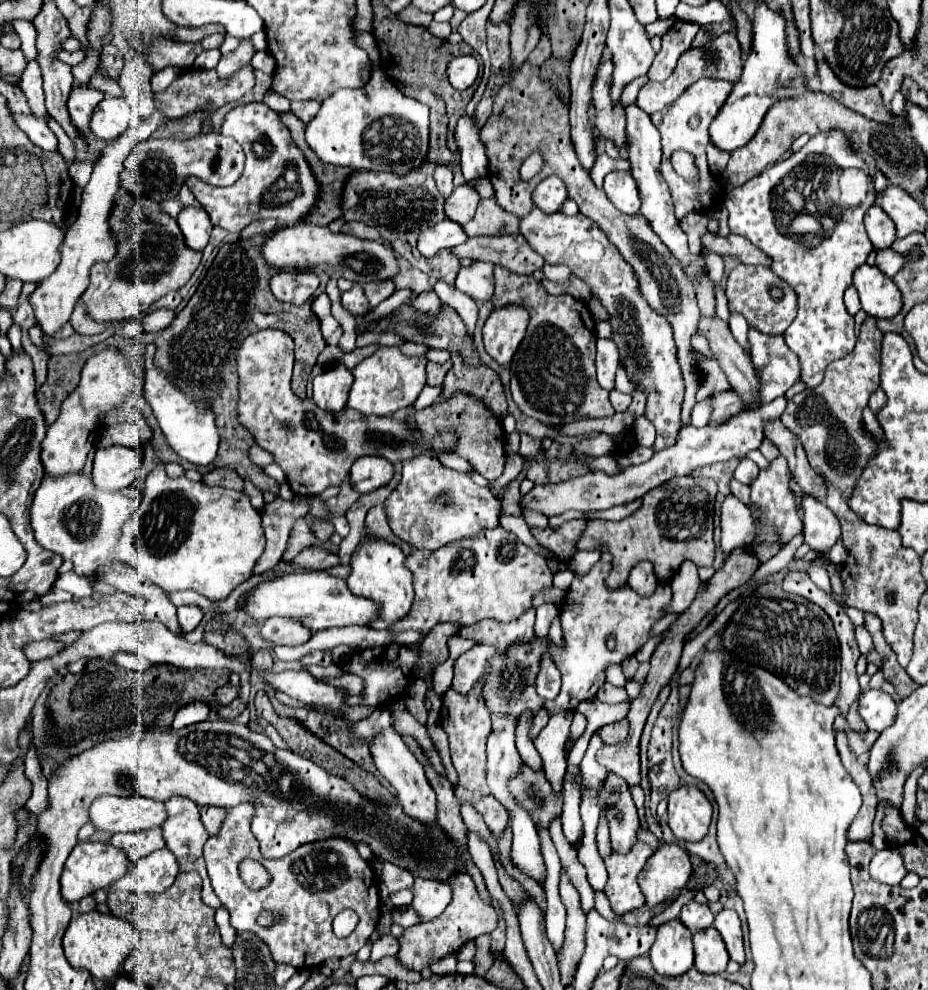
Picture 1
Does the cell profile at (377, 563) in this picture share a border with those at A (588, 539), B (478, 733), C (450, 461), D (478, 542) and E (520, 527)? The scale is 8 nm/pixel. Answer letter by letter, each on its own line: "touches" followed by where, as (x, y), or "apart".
A: apart
B: apart
C: apart
D: touches (412, 588)
E: apart

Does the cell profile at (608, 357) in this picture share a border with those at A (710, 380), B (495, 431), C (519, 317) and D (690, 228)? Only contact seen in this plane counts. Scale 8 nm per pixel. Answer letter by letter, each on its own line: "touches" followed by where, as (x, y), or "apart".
A: apart
B: apart
C: apart
D: apart

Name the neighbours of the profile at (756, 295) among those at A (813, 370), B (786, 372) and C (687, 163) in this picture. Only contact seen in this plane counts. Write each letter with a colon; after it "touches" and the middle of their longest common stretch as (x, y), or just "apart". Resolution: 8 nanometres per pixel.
A: touches (795, 295)
B: touches (764, 333)
C: apart

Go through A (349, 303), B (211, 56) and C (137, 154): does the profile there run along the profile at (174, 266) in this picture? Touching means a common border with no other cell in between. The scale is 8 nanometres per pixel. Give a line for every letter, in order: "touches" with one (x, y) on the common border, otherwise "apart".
A: apart
B: apart
C: touches (138, 196)

